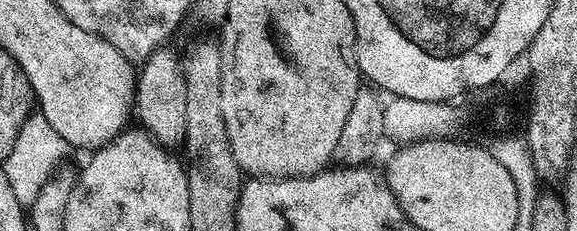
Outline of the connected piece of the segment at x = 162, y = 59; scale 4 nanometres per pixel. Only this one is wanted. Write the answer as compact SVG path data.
M170 47L158 49L147 61L141 62L136 73L134 107L141 128L145 129L159 145L181 146L186 139L188 87L182 74L181 60Z

